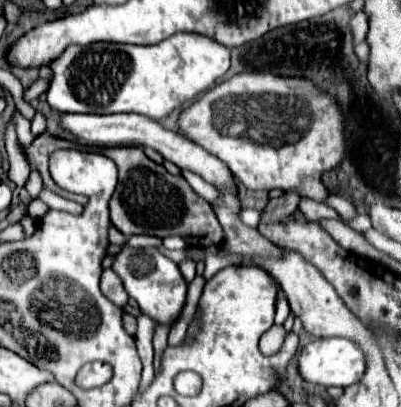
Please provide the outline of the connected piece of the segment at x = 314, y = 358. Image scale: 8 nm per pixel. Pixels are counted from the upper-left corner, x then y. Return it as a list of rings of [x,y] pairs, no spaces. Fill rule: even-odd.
[[[319,338],[313,340],[309,344],[305,344],[299,350],[297,356],[297,368],[303,380],[311,382],[311,384],[319,384],[319,386],[351,386],[355,382],[361,380],[363,372],[365,372],[365,356],[361,352],[361,348],[345,338]]]

